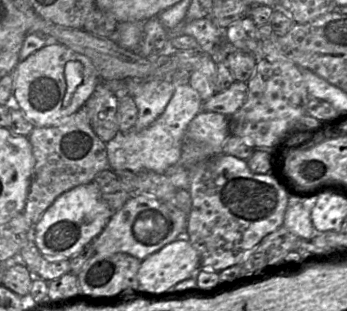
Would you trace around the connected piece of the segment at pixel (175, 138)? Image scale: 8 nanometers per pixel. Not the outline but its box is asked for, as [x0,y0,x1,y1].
[106,83,203,174]

